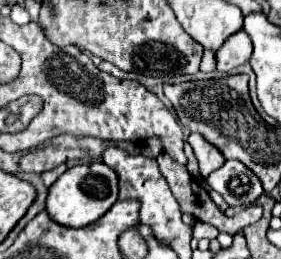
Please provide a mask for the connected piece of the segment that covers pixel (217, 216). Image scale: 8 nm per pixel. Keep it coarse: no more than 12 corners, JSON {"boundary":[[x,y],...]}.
{"boundary":[[167,153],[157,162],[182,211],[196,219],[240,233],[262,215],[246,207],[226,217],[208,191]]}

